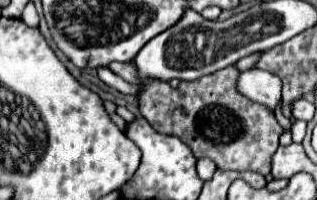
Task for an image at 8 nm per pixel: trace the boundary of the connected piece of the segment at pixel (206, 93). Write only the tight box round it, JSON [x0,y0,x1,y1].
[109,63,283,175]

